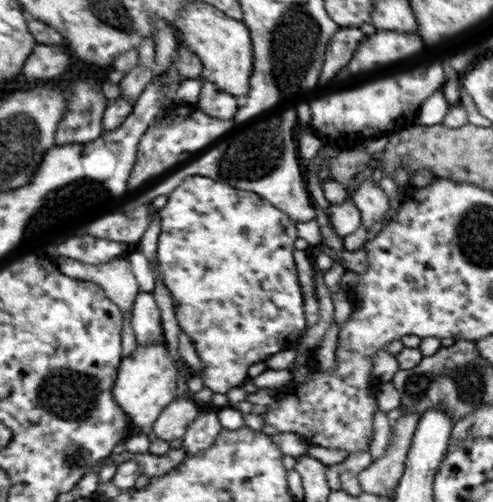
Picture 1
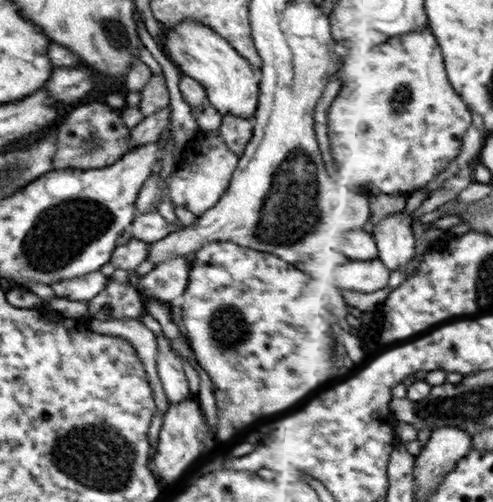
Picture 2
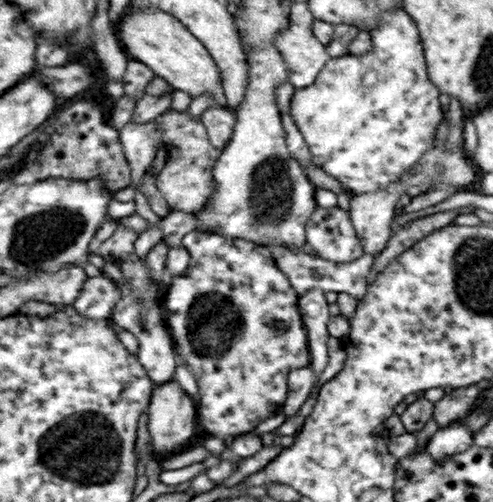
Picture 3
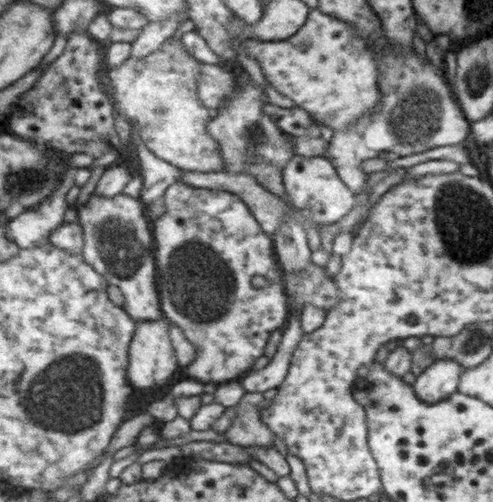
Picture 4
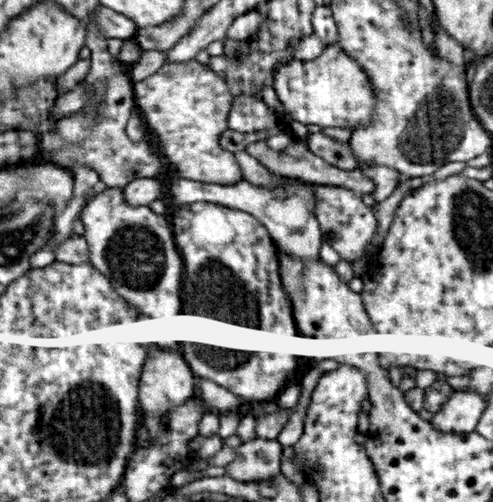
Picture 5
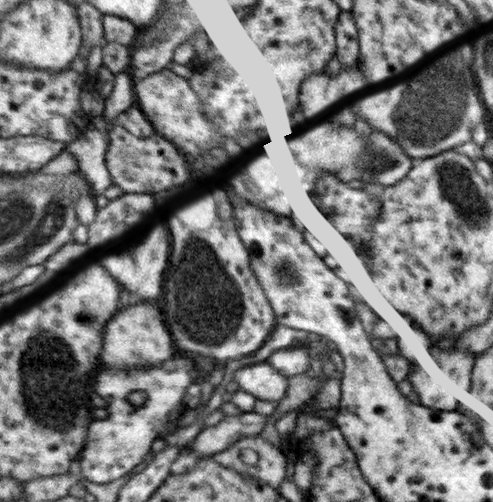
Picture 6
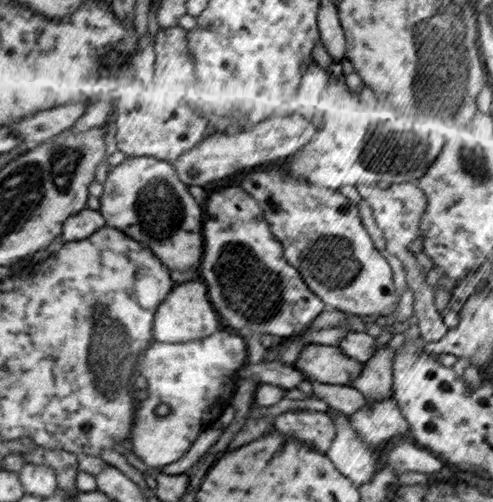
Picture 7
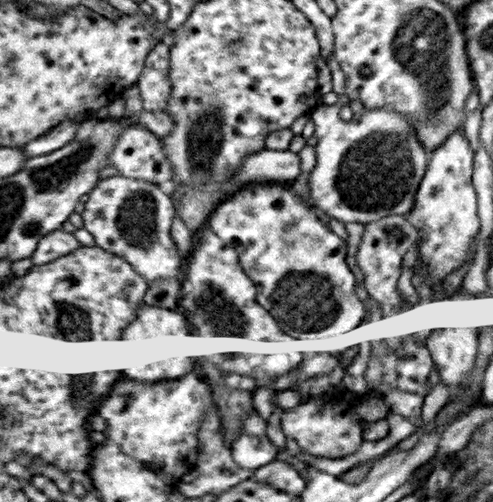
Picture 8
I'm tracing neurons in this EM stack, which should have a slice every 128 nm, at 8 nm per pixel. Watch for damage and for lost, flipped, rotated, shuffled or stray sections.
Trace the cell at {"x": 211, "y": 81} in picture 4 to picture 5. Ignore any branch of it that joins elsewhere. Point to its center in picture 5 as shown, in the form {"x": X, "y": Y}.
{"x": 249, "y": 115}

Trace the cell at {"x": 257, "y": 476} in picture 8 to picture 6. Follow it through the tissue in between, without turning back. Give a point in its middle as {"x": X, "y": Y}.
{"x": 254, "y": 456}

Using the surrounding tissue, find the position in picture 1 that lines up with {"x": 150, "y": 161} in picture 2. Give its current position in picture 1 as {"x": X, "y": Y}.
{"x": 138, "y": 128}

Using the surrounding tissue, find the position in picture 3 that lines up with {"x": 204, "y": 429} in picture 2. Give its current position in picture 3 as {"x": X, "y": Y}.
{"x": 186, "y": 418}

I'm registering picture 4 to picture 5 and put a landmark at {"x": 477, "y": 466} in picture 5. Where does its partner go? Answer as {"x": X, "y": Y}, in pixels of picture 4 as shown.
{"x": 462, "y": 422}

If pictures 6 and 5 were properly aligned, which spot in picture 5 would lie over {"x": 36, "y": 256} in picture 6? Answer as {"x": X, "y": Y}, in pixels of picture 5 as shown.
{"x": 35, "y": 248}

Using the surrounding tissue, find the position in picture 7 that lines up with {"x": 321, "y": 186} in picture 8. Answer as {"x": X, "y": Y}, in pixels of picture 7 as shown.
{"x": 341, "y": 154}

